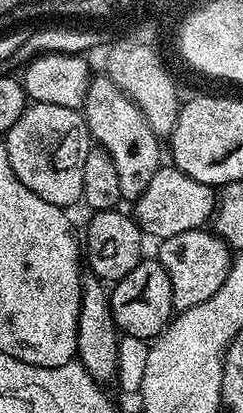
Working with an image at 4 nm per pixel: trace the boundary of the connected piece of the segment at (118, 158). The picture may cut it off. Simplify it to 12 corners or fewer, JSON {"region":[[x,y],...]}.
{"region":[[105,74],[81,111],[133,202],[164,164],[148,118]]}

